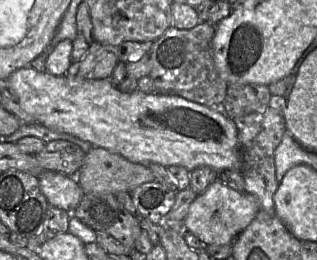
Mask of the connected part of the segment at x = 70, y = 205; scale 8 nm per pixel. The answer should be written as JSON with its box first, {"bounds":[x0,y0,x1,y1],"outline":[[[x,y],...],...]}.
{"bounds":[38,170,83,212],"outline":[[[44,170],[38,175],[38,181],[48,204],[59,209],[73,212],[83,196],[75,176]]]}

